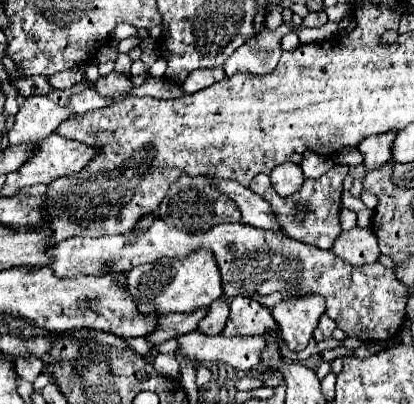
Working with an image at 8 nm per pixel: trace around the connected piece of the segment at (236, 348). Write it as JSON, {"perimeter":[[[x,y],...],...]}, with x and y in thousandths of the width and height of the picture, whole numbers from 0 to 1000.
{"perimeter":[[[478,817],[425,837],[430,871],[449,891],[551,901],[570,916],[604,916],[628,906],[628,866],[638,856],[633,832],[498,832]]]}

